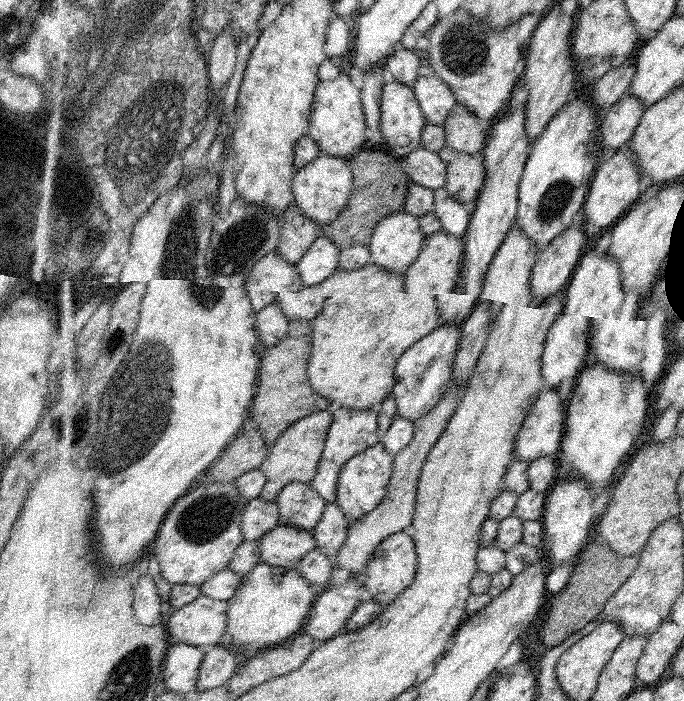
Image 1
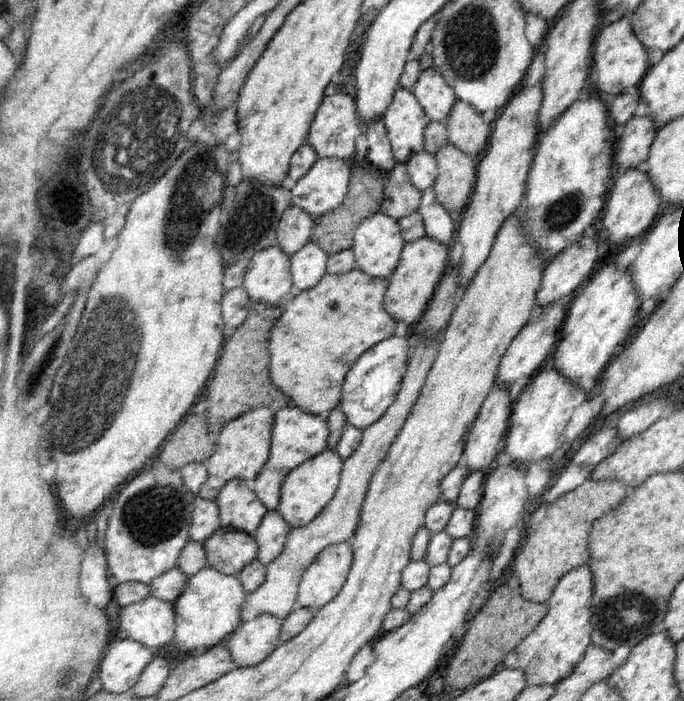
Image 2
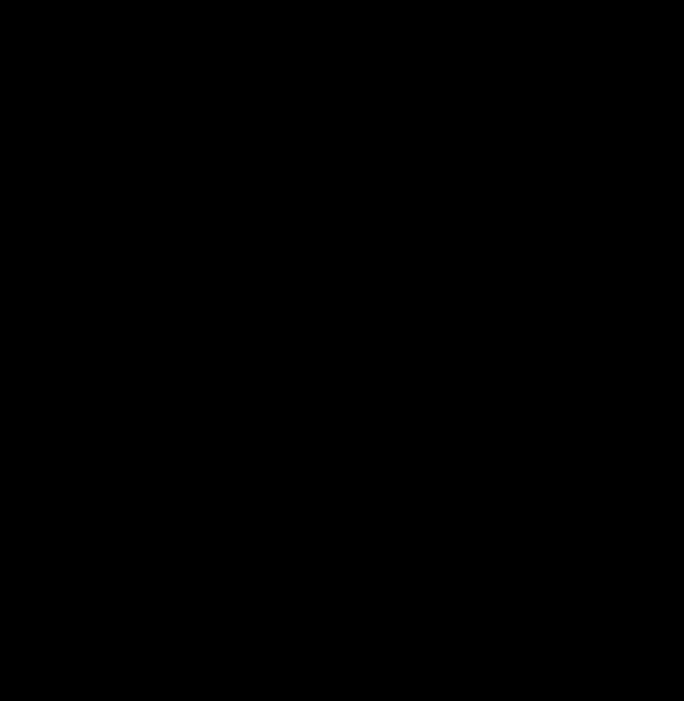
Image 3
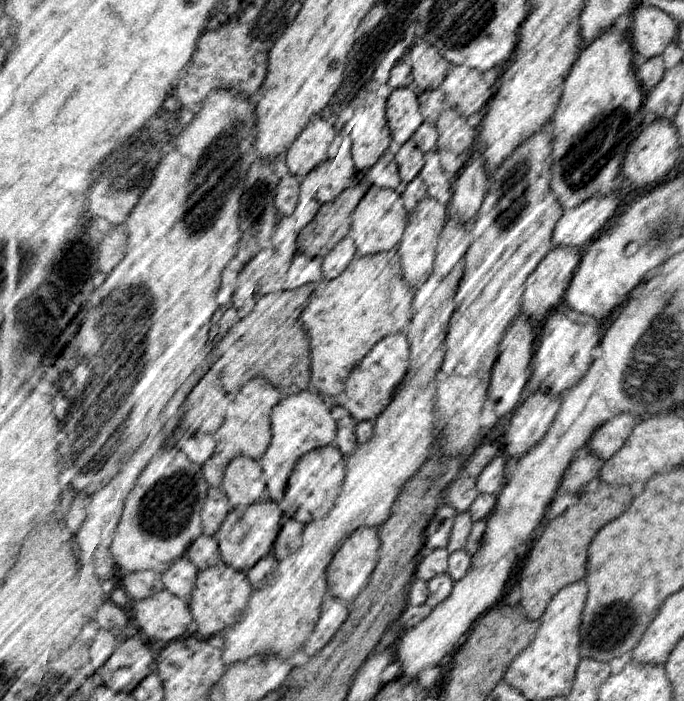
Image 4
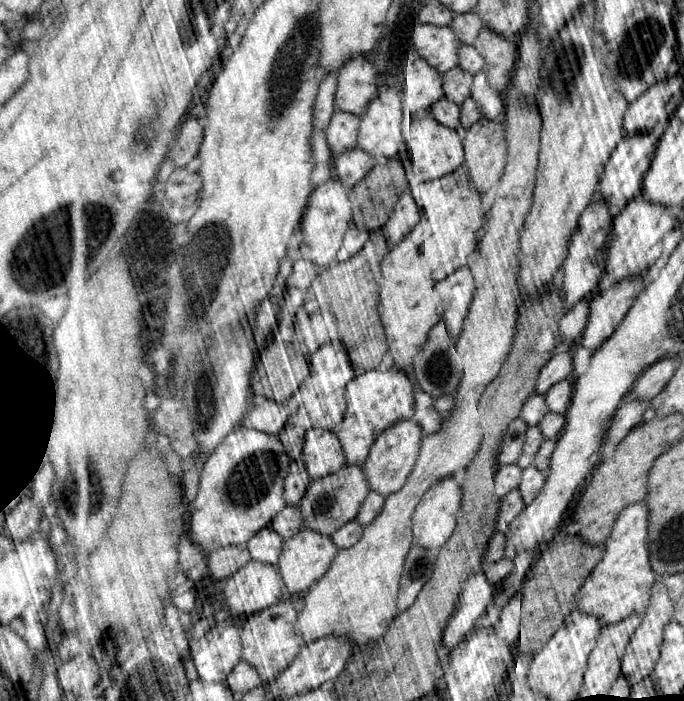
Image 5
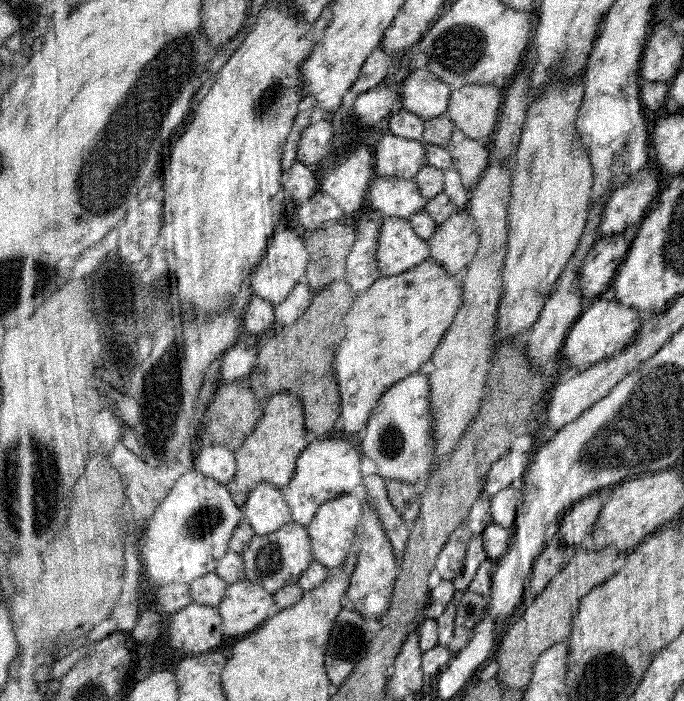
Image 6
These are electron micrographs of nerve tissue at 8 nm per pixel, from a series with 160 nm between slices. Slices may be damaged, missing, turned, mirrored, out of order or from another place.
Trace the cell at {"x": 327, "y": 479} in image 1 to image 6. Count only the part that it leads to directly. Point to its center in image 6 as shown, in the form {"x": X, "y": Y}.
{"x": 329, "y": 468}

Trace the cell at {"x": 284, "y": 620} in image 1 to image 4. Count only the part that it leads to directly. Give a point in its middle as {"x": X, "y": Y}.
{"x": 220, "y": 598}

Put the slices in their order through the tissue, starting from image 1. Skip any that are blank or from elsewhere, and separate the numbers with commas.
1, 2, 4, 5, 6

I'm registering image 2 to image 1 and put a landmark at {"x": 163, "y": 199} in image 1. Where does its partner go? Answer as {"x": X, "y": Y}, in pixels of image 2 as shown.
{"x": 156, "y": 196}

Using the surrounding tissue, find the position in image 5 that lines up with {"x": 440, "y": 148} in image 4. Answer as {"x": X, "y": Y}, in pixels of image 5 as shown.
{"x": 485, "y": 80}

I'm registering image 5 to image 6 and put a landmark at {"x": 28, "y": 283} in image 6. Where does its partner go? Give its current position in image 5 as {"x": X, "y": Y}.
{"x": 78, "y": 237}

